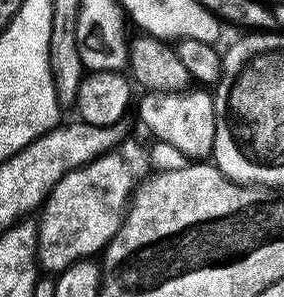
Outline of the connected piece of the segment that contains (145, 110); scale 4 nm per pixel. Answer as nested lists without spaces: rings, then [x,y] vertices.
[[[207,89],[151,90],[142,93],[137,114],[141,122],[154,135],[156,141],[172,144],[179,148],[187,160],[205,160],[213,153],[215,144],[215,104]]]

